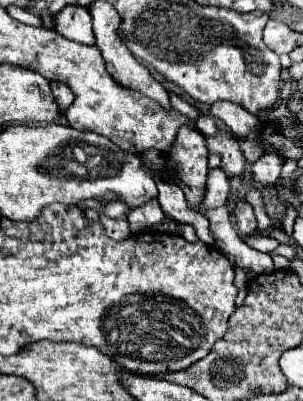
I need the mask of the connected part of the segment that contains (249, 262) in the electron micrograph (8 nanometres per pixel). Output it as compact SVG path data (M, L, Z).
M227 206L220 210L209 209L203 213L209 219L209 231L215 239L215 247L235 265L243 269L251 269L255 273L269 273L273 271L273 261L267 253L251 249L245 241L237 235L233 217L229 215Z

